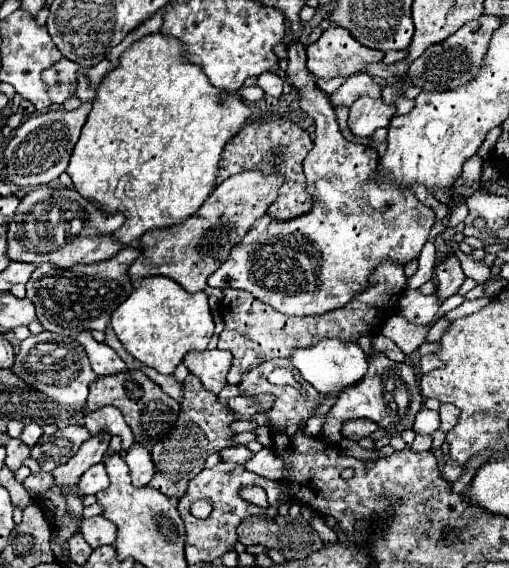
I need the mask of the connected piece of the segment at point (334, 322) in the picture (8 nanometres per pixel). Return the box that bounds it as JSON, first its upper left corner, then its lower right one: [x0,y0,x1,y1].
[219,260,407,384]

